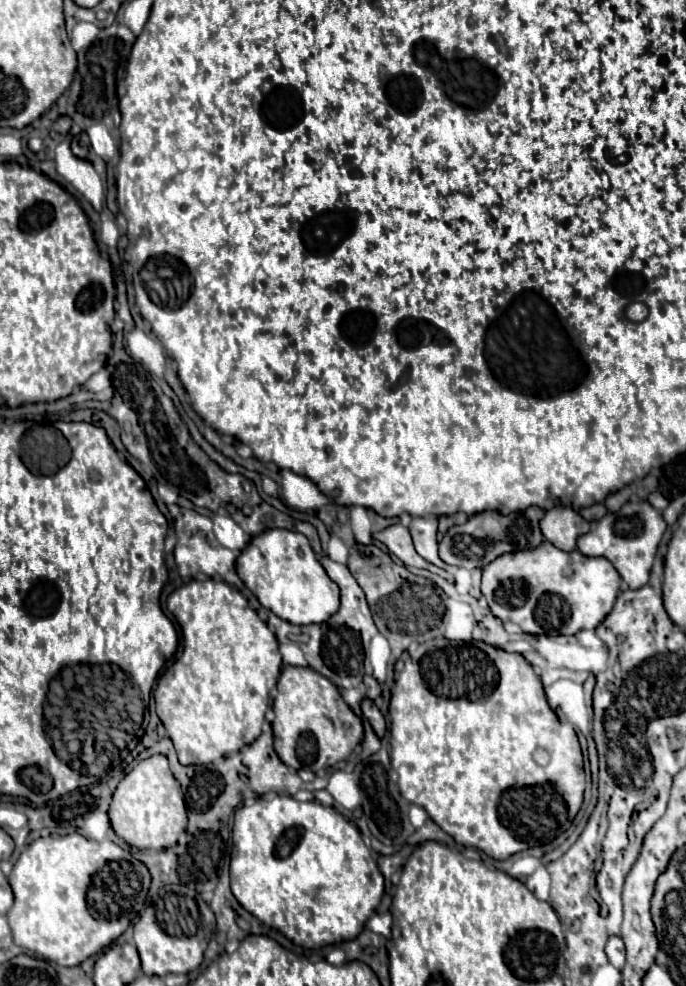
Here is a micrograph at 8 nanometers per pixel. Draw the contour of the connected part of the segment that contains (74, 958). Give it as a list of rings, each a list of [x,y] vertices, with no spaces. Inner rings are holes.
[[[79,833],[65,837],[39,837],[25,847],[9,875],[15,903],[7,913],[13,941],[43,959],[63,967],[81,965],[87,957],[111,945],[131,921],[99,921],[87,909],[87,887],[91,877],[107,863],[127,855],[119,845],[97,843]]]

